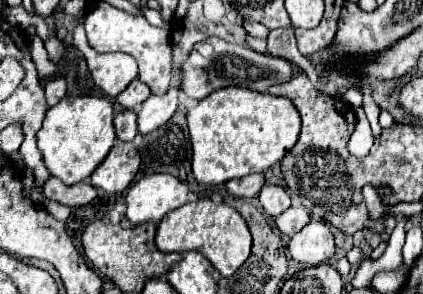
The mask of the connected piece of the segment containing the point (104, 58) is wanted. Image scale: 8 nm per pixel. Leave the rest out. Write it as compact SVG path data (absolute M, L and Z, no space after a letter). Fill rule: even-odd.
M80 20L76 22L72 35L72 44L86 56L88 60L88 70L92 74L94 84L108 96L116 98L126 86L138 76L138 66L132 56L126 53L105 53L94 52L87 44L84 23Z

